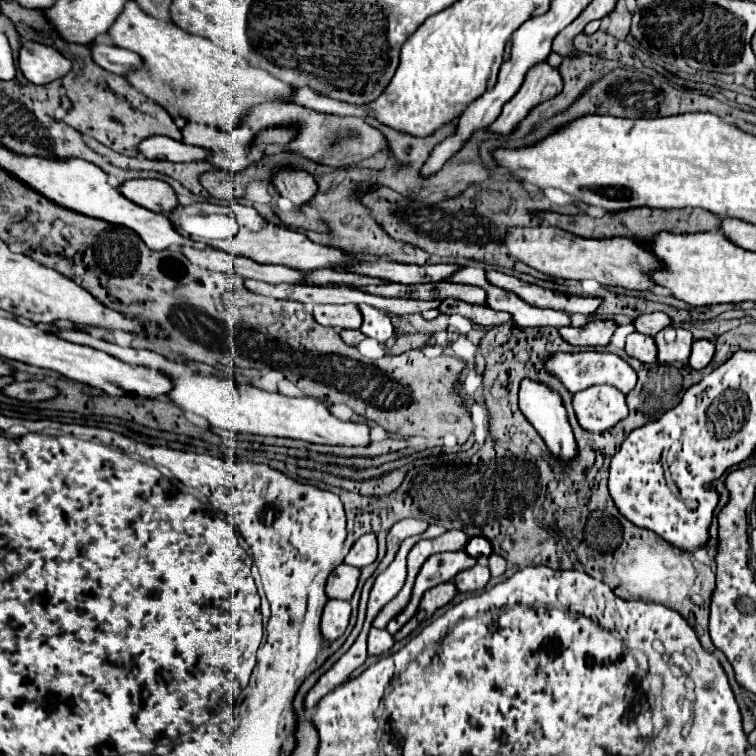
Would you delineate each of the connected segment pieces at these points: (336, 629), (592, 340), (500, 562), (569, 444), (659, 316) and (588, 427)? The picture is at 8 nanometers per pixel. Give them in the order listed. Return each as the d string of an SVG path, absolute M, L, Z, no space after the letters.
M330 599L326 603L324 615L322 615L322 635L328 641L338 639L346 631L348 619L350 619L350 603L348 601Z
M590 319L584 327L560 327L560 335L578 347L606 347L616 331L612 319Z
M492 553L490 557L488 557L488 567L490 567L490 573L492 573L492 577L500 577L504 571L506 571L506 561L500 557L500 555L496 555L496 553Z
M524 379L522 385L520 385L520 409L526 415L526 419L534 425L534 429L540 433L540 437L544 439L544 443L546 443L548 451L552 453L552 457L556 457L558 461L564 461L564 463L572 463L578 457L576 439L574 439L572 429L568 425L566 409L562 405L562 399L560 399L558 393L550 391L542 383L534 383L530 379Z
M648 313L648 315L640 315L634 325L636 325L636 331L642 333L642 335L650 335L654 337L658 331L662 331L664 327L668 327L672 321L666 313Z
M594 385L572 395L576 419L584 431L606 431L628 417L626 397L610 385Z

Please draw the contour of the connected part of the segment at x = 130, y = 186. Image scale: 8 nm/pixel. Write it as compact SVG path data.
M130 179L122 183L120 193L154 213L172 213L178 205L174 189L158 179Z

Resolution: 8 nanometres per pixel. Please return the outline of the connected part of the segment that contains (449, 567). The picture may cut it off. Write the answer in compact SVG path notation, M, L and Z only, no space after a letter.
M454 551L454 553L438 553L432 555L420 569L414 591L428 591L438 583L452 581L460 571L470 569L476 565L476 559L470 557L466 551Z

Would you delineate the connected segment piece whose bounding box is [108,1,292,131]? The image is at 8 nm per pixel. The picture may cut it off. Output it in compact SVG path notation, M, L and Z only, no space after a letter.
M134 1L124 7L108 33L112 35L114 45L130 49L144 59L146 67L128 73L126 79L136 89L142 89L144 95L156 99L156 103L160 103L170 115L180 115L188 121L232 131L236 129L236 123L240 123L246 107L286 99L292 89L262 69L248 65L242 57L212 45L212 41L204 37L184 33L174 23L150 19Z

